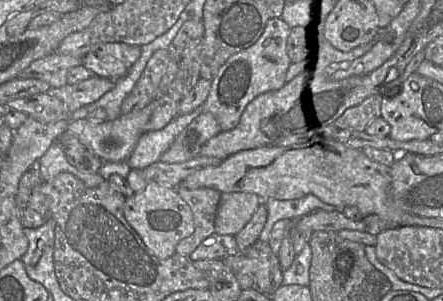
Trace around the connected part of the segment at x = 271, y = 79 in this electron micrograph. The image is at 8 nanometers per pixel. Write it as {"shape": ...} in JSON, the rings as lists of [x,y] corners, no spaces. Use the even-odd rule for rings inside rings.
{"shape":[[[281,17],[269,19],[259,39],[250,47],[230,56],[219,69],[202,107],[205,112],[214,115],[222,131],[231,130],[239,124],[242,113],[253,99],[278,90],[286,83],[285,76],[291,63],[286,51],[289,33],[290,27]]]}

